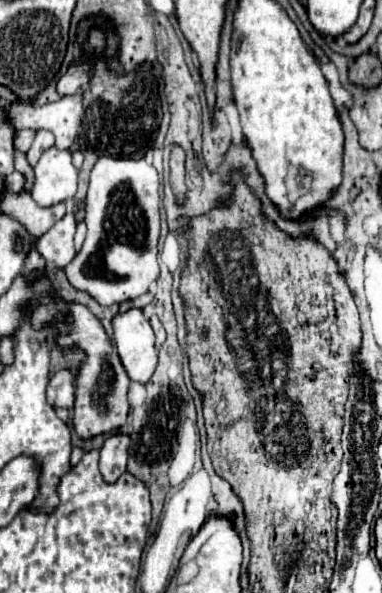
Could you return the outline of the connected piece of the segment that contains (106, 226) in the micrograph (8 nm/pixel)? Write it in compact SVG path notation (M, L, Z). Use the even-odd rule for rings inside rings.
M99 157L91 171L89 191L85 199L85 223L87 237L81 251L75 259L65 267L69 283L92 296L105 305L121 303L125 299L135 299L147 293L149 285L159 277L157 265L157 239L159 239L159 173L145 159L115 159L115 157Z

